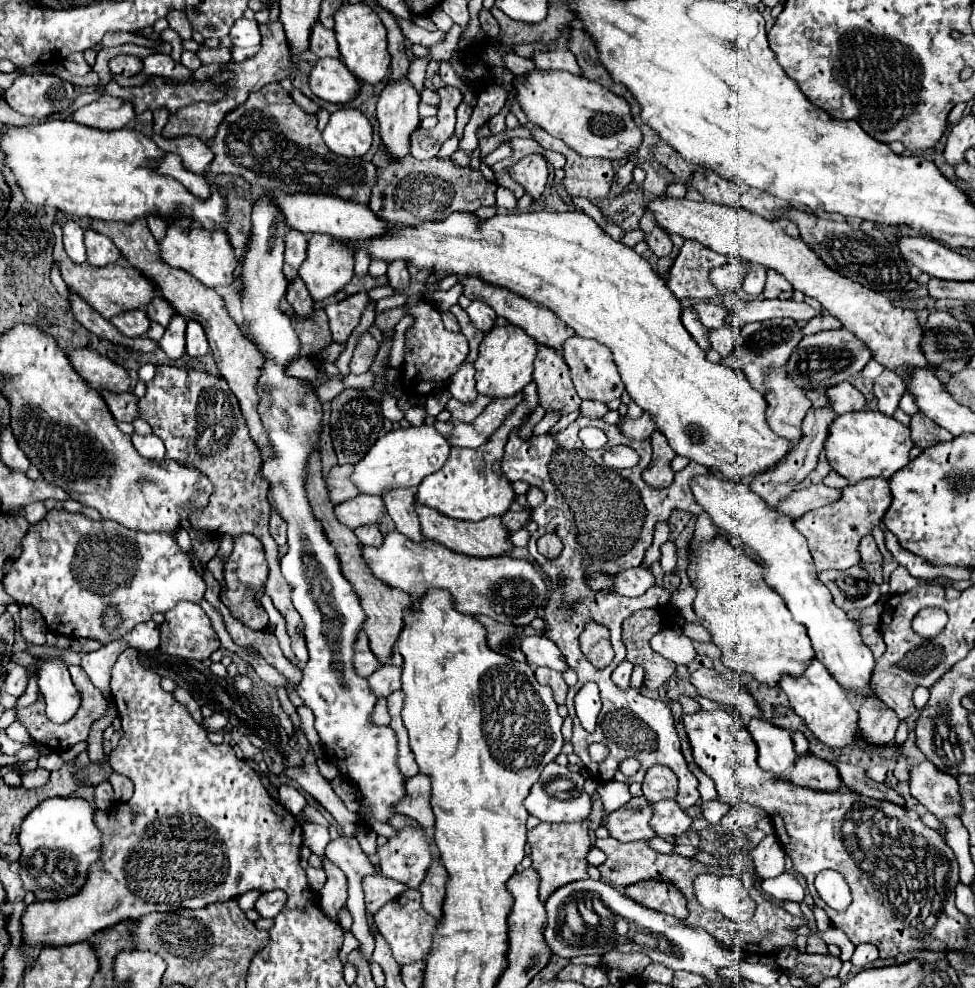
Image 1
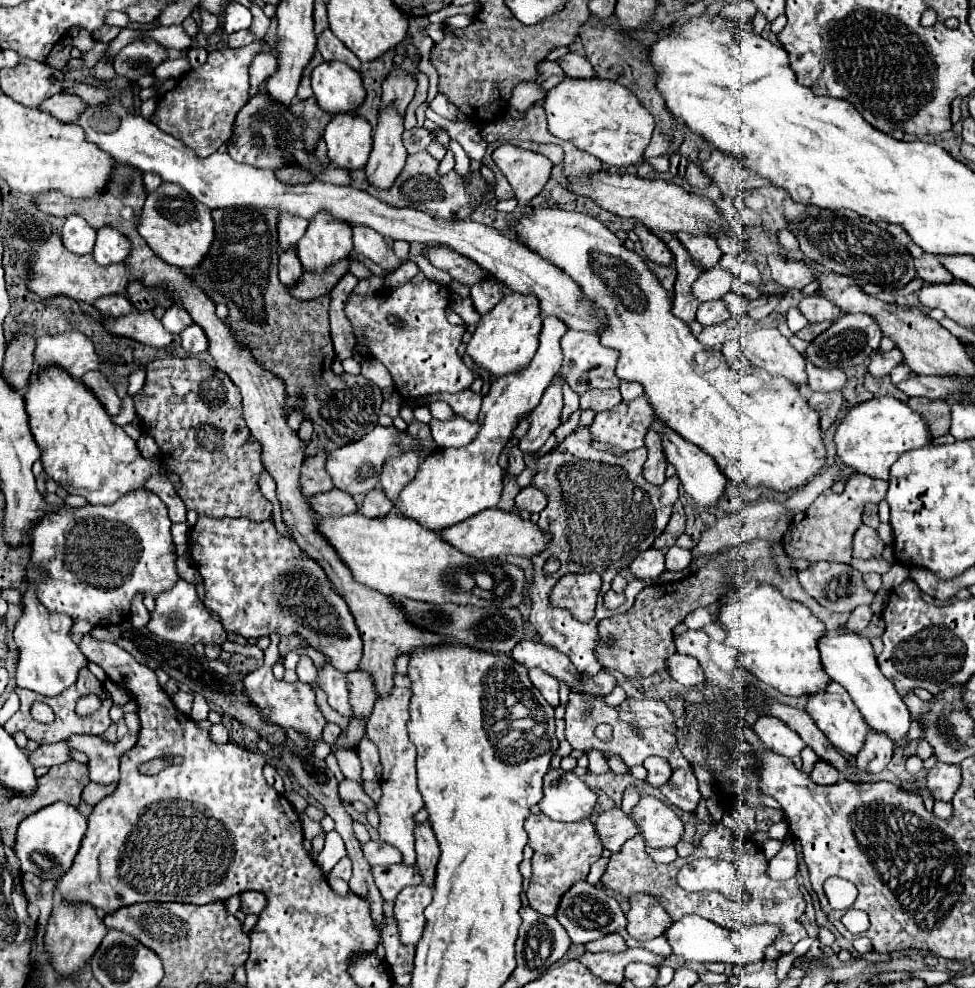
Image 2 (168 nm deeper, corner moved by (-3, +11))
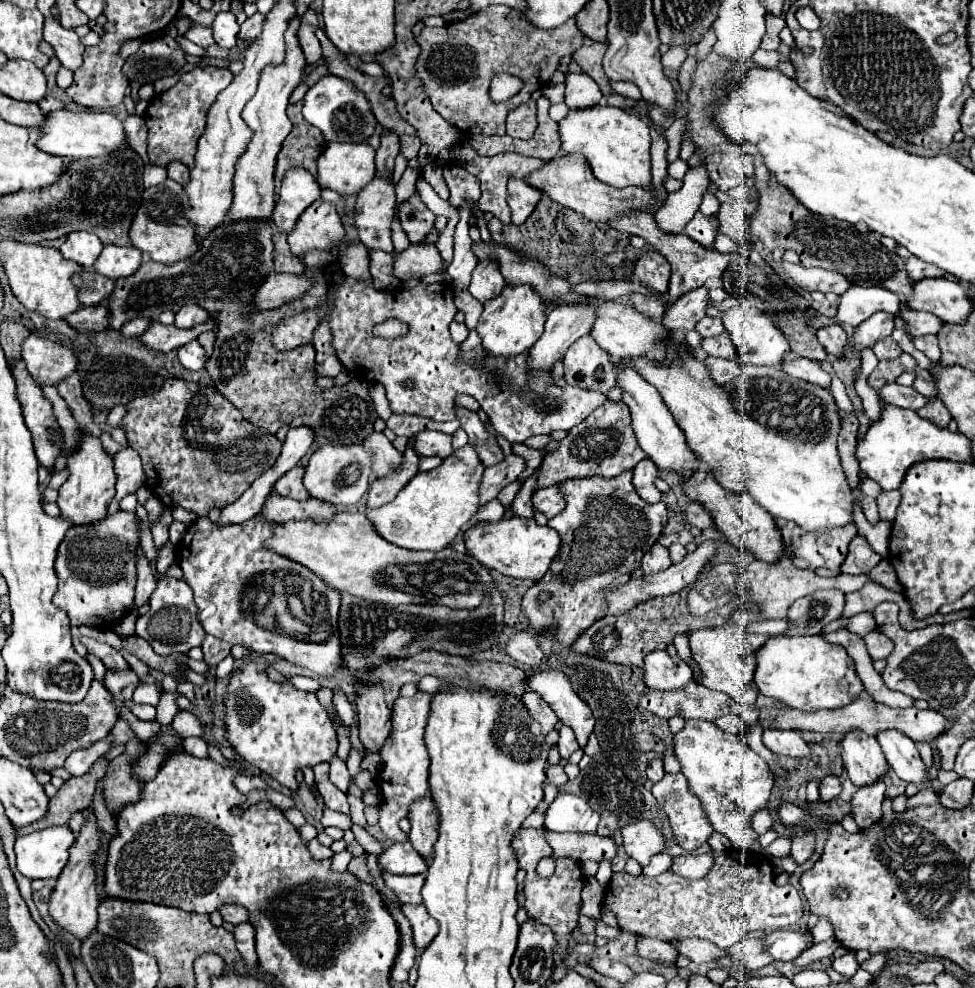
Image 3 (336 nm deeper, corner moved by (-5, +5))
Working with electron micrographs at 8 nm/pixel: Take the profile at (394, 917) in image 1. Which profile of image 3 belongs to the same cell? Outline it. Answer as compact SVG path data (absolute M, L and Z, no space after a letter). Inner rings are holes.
M403 904L401 910L403 910L403 914L409 918L409 922L413 926L413 942L415 942L417 950L419 952L425 950L439 932L437 920L429 916L425 904Z

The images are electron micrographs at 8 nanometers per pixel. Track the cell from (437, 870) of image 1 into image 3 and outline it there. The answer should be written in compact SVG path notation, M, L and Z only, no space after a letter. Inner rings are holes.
M429 796L421 798L419 802L415 802L415 806L411 806L409 822L411 822L411 832L409 832L411 846L427 862L431 862L433 844L437 840L437 810Z

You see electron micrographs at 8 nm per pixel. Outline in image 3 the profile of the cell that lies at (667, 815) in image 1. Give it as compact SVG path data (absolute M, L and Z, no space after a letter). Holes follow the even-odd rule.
M635 820L623 828L623 846L631 858L647 866L655 854L667 850L667 840L651 820Z

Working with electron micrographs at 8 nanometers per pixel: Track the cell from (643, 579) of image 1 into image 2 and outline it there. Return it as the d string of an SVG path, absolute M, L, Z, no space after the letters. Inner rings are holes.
M649 548L637 554L637 558L631 562L629 568L635 574L635 578L657 580L665 572L665 554L657 548Z

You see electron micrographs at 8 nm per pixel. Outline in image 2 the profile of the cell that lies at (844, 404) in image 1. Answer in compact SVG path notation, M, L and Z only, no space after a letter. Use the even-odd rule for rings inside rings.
M807 362L807 384L815 392L831 392L843 390L847 378L839 368L817 368Z

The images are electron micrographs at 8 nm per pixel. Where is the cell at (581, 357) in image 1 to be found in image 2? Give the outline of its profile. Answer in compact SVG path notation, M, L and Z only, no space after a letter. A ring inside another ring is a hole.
M567 330L565 336L561 338L561 348L563 348L561 374L567 378L567 384L577 394L583 394L583 392L593 390L593 388L619 388L619 378L615 376L617 352L601 346L597 334Z

